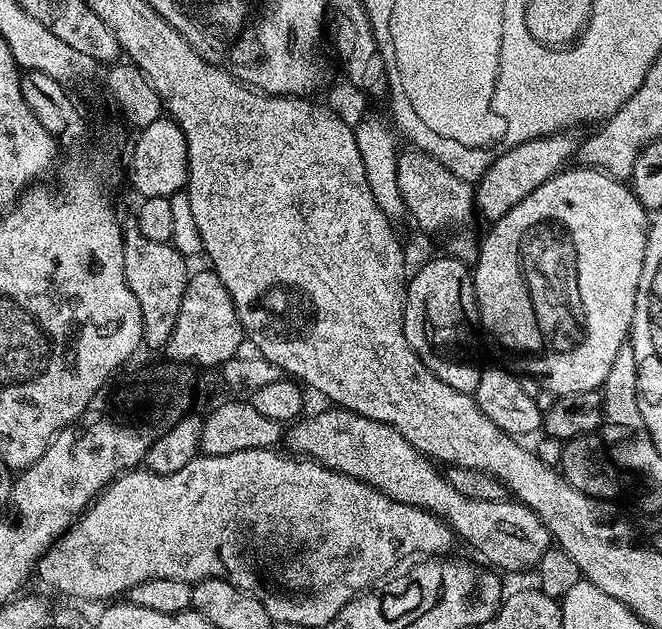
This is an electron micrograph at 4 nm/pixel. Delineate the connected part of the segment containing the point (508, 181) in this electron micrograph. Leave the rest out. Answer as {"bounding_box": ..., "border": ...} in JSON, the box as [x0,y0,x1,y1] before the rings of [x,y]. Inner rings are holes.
{"bounding_box":[475,134,574,222],"border":[[[568,134],[543,136],[542,138],[524,142],[510,150],[499,153],[492,165],[481,174],[475,185],[476,207],[479,215],[484,215],[488,222],[502,218],[502,214],[509,212],[522,198],[534,194],[538,186],[545,184],[552,176],[561,171],[563,164],[574,154],[574,140]]]}

